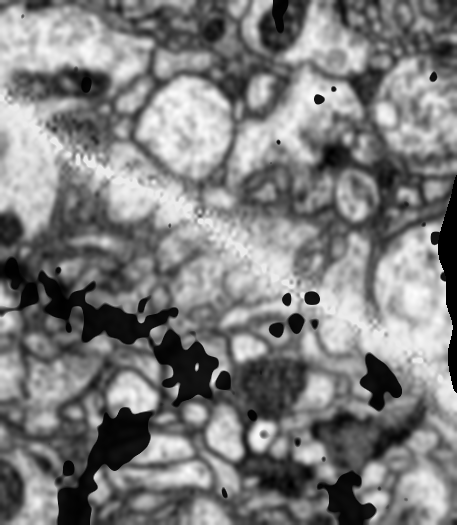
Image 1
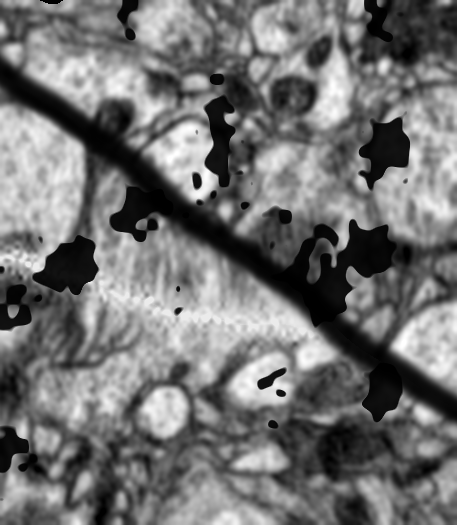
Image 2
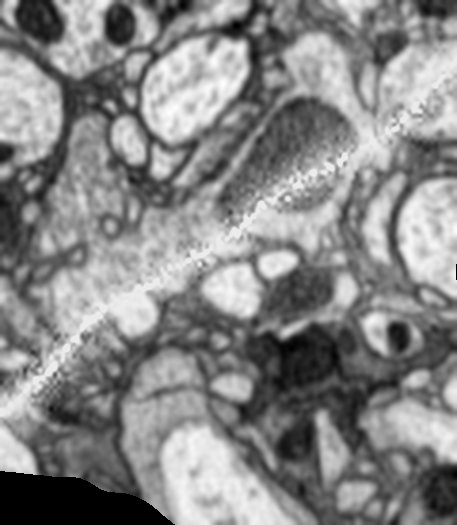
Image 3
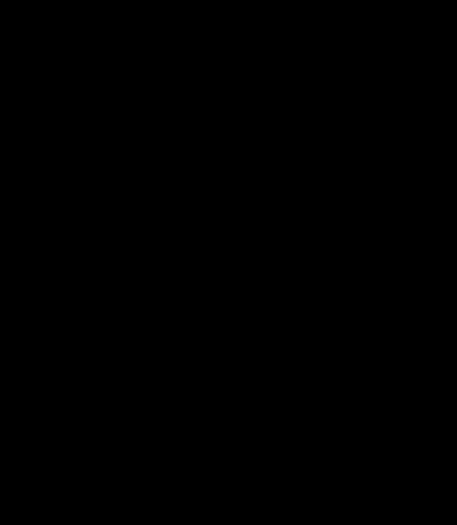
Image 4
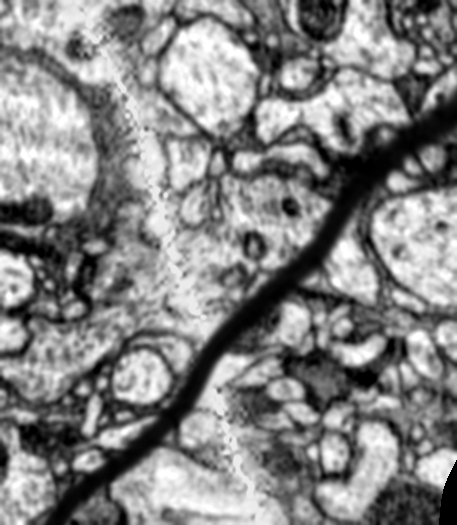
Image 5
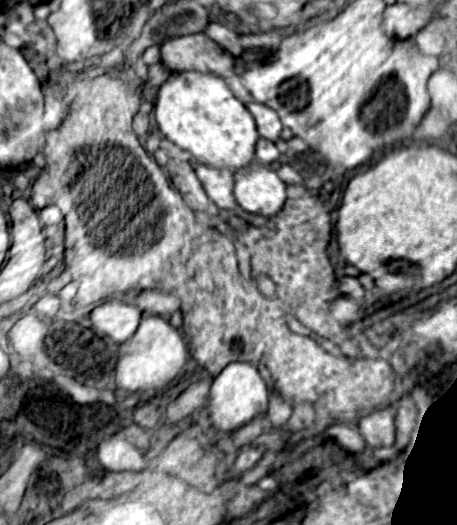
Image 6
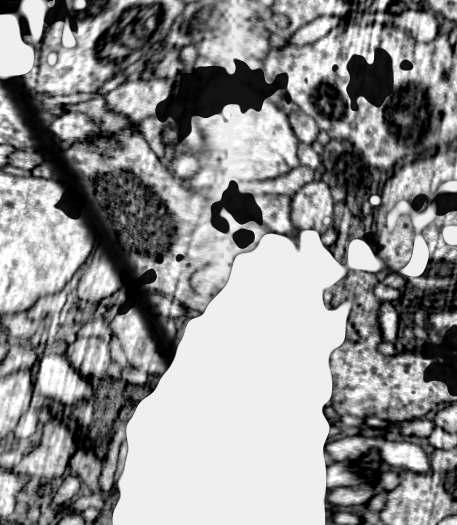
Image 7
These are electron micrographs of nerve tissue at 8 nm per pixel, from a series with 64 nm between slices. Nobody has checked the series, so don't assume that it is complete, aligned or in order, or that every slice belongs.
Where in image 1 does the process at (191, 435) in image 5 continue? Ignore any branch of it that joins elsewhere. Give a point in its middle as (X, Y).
(227, 480)

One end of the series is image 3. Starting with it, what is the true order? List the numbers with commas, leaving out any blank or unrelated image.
3, 6, 2, 7, 5, 1

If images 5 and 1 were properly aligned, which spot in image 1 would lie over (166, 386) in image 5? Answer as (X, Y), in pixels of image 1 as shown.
(156, 404)

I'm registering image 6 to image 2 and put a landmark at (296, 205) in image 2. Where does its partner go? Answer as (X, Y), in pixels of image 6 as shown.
(103, 137)

